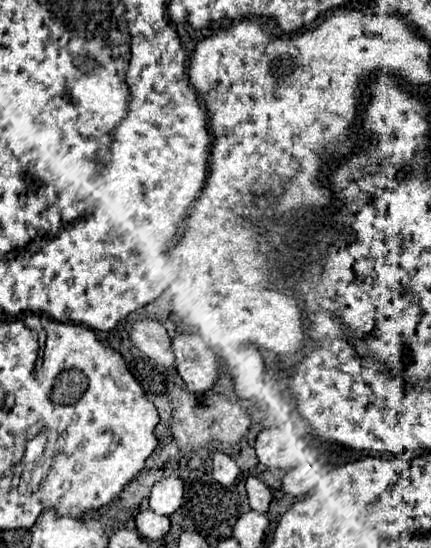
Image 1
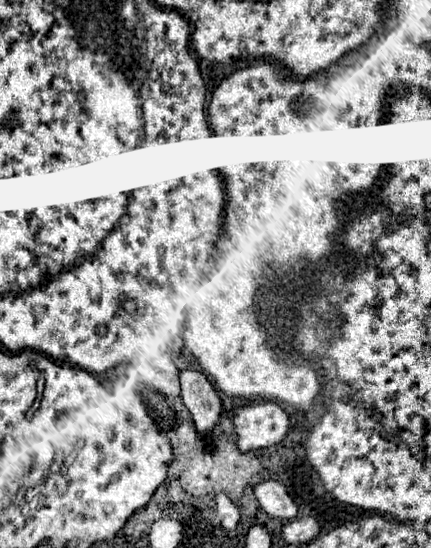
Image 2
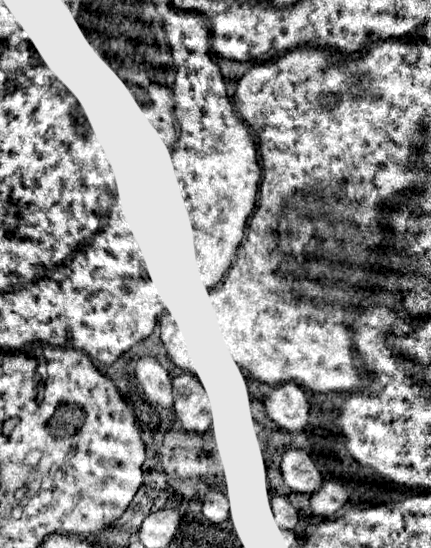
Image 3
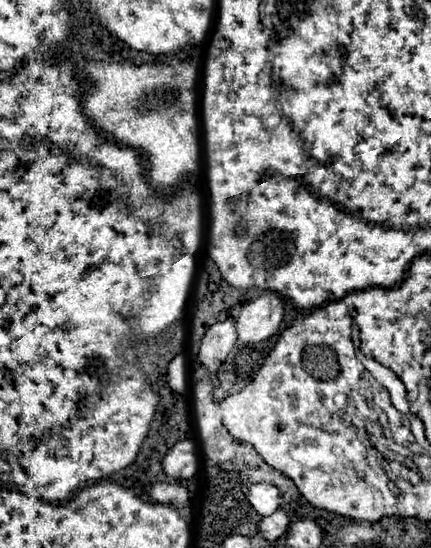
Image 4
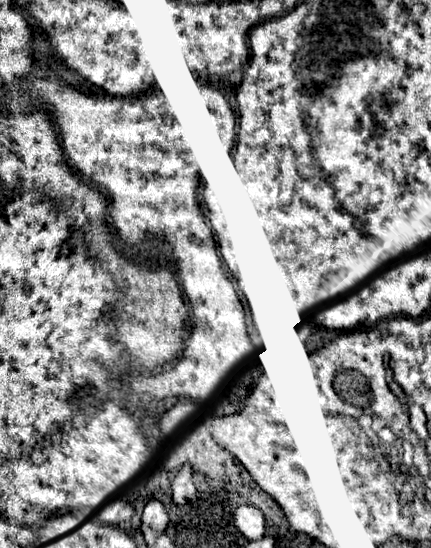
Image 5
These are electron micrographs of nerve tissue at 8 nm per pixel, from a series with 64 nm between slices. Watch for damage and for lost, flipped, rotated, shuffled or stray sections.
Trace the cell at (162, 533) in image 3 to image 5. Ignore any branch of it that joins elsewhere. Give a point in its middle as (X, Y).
(247, 520)

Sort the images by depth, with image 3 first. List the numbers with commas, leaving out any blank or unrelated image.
3, 1, 2, 5, 4

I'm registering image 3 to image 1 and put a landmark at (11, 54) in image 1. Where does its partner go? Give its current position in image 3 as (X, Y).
(14, 104)

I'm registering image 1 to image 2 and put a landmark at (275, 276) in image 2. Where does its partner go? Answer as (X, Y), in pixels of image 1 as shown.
(247, 223)

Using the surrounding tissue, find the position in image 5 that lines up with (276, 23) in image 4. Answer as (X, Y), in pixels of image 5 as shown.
(317, 66)

